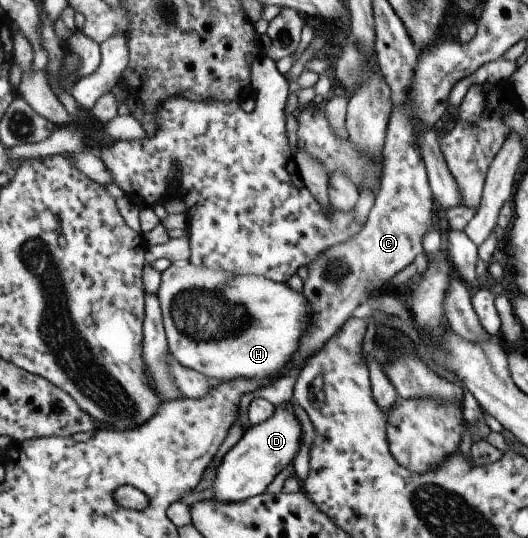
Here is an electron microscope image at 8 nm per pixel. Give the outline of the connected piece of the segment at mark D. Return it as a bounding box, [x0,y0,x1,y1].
[213,397,303,502]

